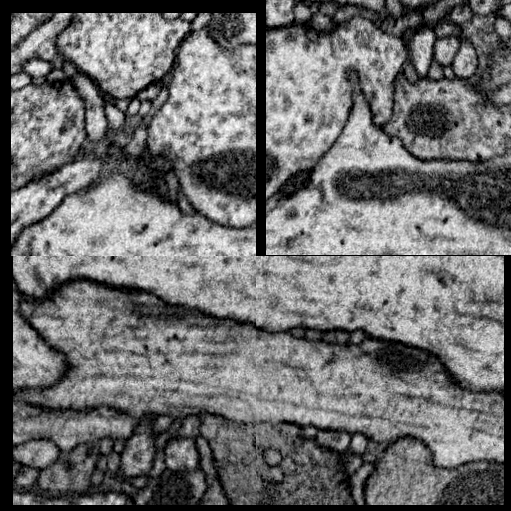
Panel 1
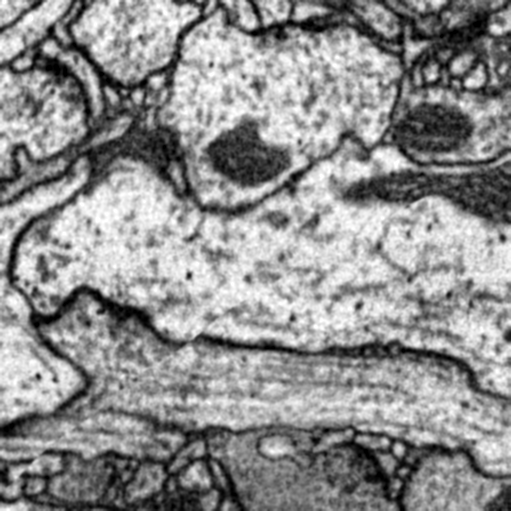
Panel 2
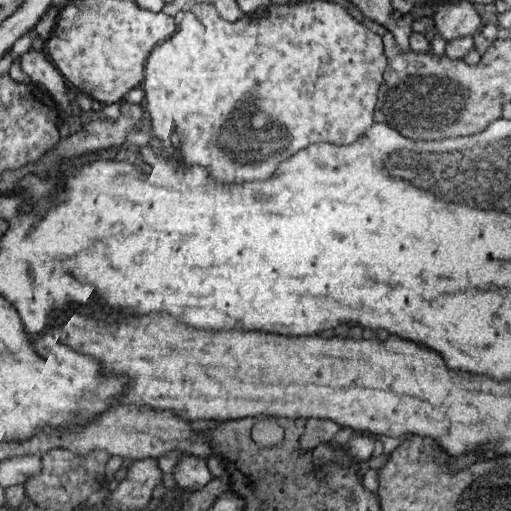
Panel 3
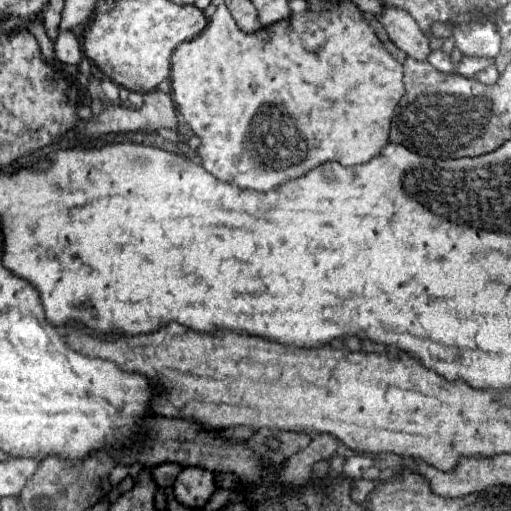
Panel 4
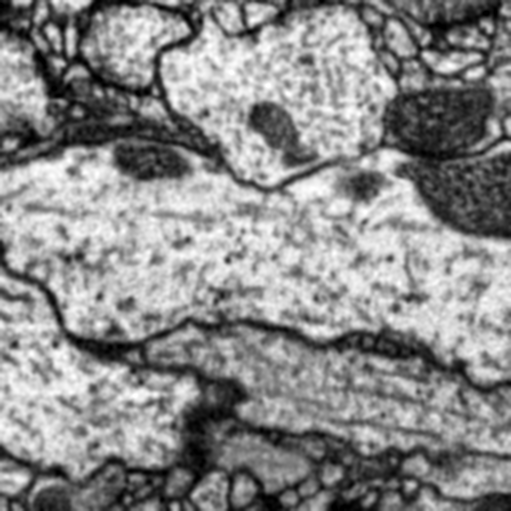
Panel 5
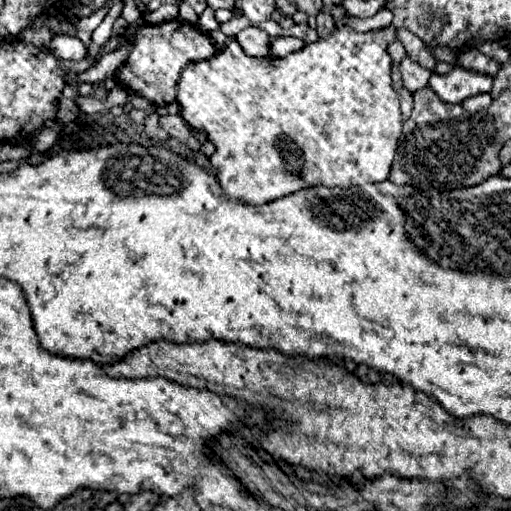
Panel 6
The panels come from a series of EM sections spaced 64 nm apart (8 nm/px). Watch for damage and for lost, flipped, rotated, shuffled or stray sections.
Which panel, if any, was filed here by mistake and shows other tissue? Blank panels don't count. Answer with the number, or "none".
none

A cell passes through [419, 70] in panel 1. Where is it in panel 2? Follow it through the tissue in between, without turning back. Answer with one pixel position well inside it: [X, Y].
[431, 67]

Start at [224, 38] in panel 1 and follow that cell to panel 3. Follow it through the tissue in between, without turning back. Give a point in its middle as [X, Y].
[226, 5]

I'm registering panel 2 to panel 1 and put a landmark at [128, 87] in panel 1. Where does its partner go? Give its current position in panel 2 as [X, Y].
[132, 72]

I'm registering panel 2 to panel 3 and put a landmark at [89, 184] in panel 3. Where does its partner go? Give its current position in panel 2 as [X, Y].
[105, 174]

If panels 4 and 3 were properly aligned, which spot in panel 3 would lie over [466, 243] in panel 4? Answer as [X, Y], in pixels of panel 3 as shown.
[455, 221]

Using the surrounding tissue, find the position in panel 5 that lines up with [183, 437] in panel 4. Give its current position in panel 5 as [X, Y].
[200, 441]

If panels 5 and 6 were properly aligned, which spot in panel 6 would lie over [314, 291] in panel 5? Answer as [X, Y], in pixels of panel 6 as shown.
[295, 314]

